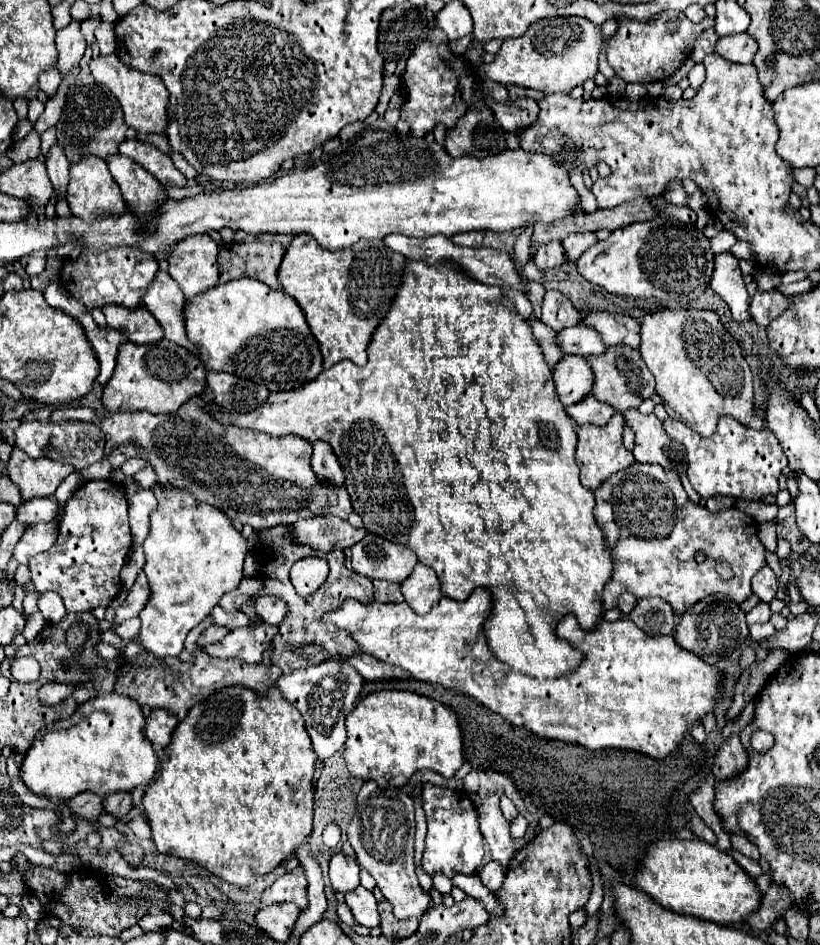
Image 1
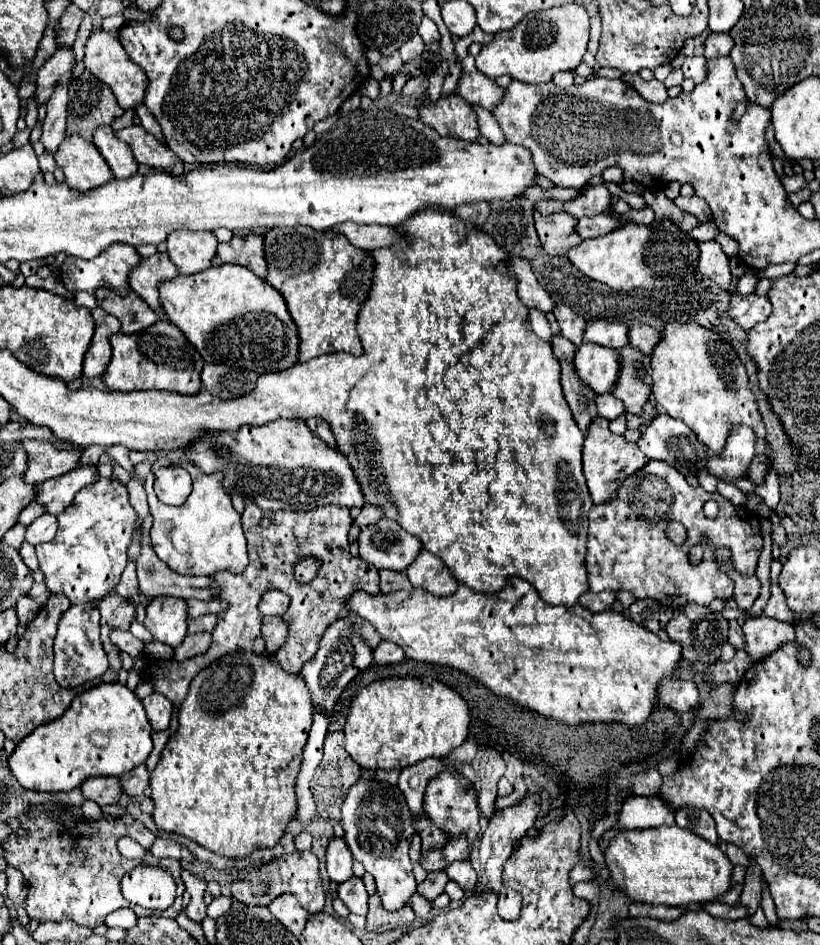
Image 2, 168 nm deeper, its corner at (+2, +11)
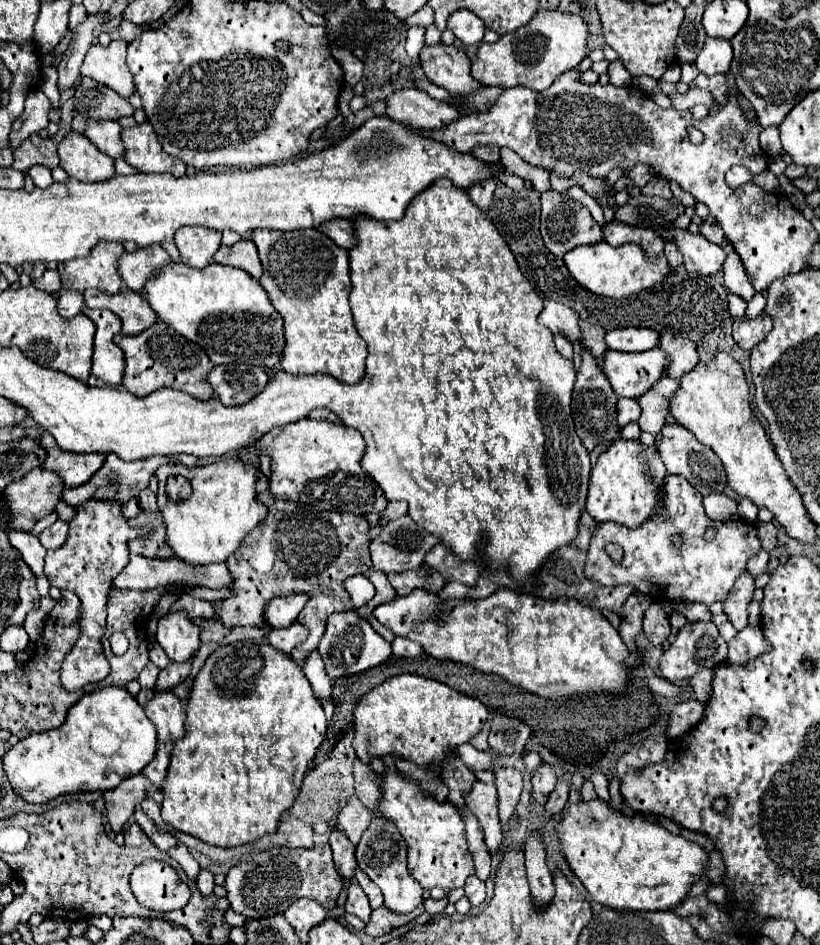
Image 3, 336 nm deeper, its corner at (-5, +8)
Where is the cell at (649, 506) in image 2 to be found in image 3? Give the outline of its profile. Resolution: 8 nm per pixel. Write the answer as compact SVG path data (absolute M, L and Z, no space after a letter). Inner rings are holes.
M667 476L665 482L665 498L663 498L663 510L659 516L647 520L647 524L643 524L641 528L625 528L621 524L611 524L611 522L603 522L597 524L597 530L593 530L593 538L591 538L591 548L587 552L587 564L585 564L585 574L587 578L603 584L603 586L617 586L617 584L633 584L635 590L639 594L647 594L651 596L655 602L663 602L663 600L685 600L685 602L701 602L705 606L711 606L713 602L723 602L729 594L729 590L733 588L735 580L741 576L741 572L747 566L747 560L761 548L761 540L757 536L757 528L745 520L737 520L737 522L715 522L711 520L705 510L703 510L703 496L691 486L687 484L687 480L683 476ZM713 526L717 530L713 540L705 540L705 530ZM679 534L683 538L681 544L673 544L671 538ZM609 542L615 542L623 548L623 562L615 564L607 552L605 546Z

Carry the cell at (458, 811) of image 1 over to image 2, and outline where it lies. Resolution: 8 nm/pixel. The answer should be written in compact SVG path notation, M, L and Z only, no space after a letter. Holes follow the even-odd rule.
M446 771L428 781L426 795L424 795L424 811L428 819L448 835L448 839L466 835L468 843L474 843L480 833L480 825L478 825L480 813L476 807L476 791L474 791L474 785L460 773Z

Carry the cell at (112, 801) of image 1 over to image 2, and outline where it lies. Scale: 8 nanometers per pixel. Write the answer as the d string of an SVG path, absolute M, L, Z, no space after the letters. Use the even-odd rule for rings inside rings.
M140 765L136 769L132 769L132 773L124 773L124 777L120 777L120 783L122 783L122 789L126 795L130 797L140 797L144 793L144 789L148 787L148 771L146 771L146 765Z

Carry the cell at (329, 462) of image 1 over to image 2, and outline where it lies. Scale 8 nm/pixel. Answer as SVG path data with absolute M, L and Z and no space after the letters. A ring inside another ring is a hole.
M308 419L306 423L312 429L312 433L316 433L316 437L326 441L328 447L336 447L336 439L334 439L334 435L332 435L332 431L330 431L326 421L322 421L322 419Z

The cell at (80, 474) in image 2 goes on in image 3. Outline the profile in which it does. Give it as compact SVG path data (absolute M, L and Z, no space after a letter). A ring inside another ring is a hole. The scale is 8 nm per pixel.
M107 454L107 460L105 464L93 474L93 478L79 486L79 488L65 488L63 490L63 500L69 504L69 506L79 506L91 498L99 498L99 500L121 500L121 504L125 504L127 500L131 498L137 498L141 494L143 488L149 486L149 480L151 476L155 476L155 470L159 466L165 466L165 464L175 464L175 460L169 456L163 456L163 458L145 458L145 460L121 460L119 456L115 454Z

